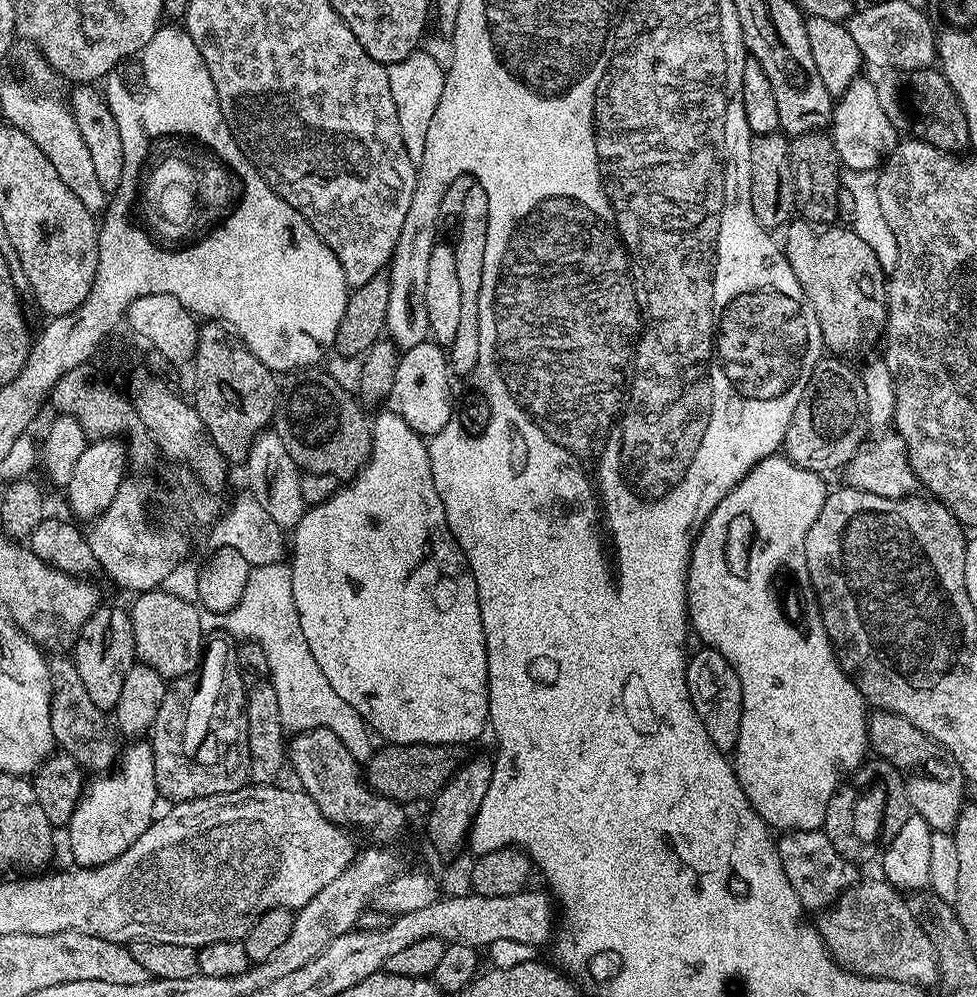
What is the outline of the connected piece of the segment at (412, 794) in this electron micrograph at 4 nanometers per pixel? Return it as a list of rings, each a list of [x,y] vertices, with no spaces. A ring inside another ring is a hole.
[[[388,744],[380,747],[366,762],[366,783],[378,794],[401,802],[427,801],[435,796],[449,784],[466,759],[465,749],[459,744]]]

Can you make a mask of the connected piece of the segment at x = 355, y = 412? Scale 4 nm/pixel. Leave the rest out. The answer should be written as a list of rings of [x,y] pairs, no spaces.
[[[320,366],[302,368],[287,373],[279,381],[274,431],[282,438],[282,446],[290,450],[290,458],[294,458],[297,468],[304,472],[330,474],[337,481],[348,482],[368,463],[368,455],[372,452],[372,425],[369,417],[364,417],[361,401],[322,369]]]

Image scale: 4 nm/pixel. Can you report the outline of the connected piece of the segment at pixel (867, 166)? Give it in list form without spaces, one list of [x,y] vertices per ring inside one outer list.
[[[859,76],[833,105],[830,137],[841,165],[854,172],[875,171],[881,167],[900,140],[897,128],[879,105],[875,83]]]

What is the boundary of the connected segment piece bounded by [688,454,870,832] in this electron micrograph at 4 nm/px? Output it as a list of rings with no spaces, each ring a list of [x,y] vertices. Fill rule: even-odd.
[[[783,454],[767,456],[764,460],[759,460],[741,478],[738,486],[734,486],[734,490],[730,490],[730,494],[726,494],[726,498],[722,498],[718,506],[714,506],[710,518],[706,518],[706,522],[695,533],[692,541],[692,557],[688,567],[688,618],[691,631],[695,635],[696,632],[700,635],[701,645],[716,648],[718,654],[722,654],[722,658],[726,658],[726,662],[734,666],[734,674],[738,674],[738,682],[742,686],[742,726],[738,730],[738,742],[734,749],[736,777],[750,806],[754,806],[754,810],[767,822],[769,828],[784,832],[814,832],[823,829],[826,806],[834,790],[845,783],[848,776],[851,777],[855,773],[870,752],[868,747],[869,705],[858,690],[858,686],[854,686],[854,682],[838,662],[836,651],[832,648],[820,617],[816,591],[812,589],[810,574],[806,570],[804,539],[810,526],[814,526],[814,518],[818,518],[828,497],[830,488],[829,485],[824,485],[824,480],[825,477],[821,473],[806,470],[790,462]]]

